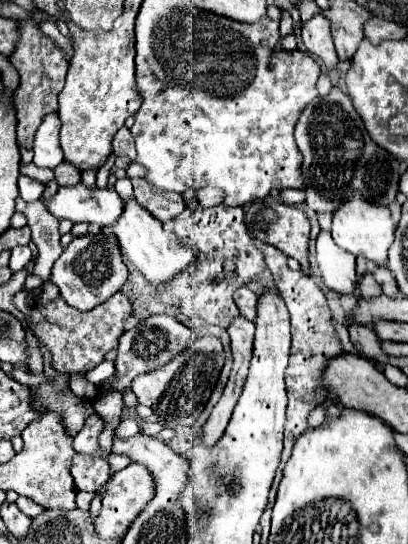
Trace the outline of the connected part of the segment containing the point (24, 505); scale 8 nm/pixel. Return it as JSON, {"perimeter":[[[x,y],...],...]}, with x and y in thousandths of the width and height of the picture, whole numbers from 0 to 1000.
{"perimeter":[[[44,912],[39,930],[44,930],[64,949],[74,949],[74,952],[83,952],[83,949],[93,949],[93,945],[108,941],[103,930],[93,930],[83,919],[74,919],[74,915],[64,915],[64,912]]]}

